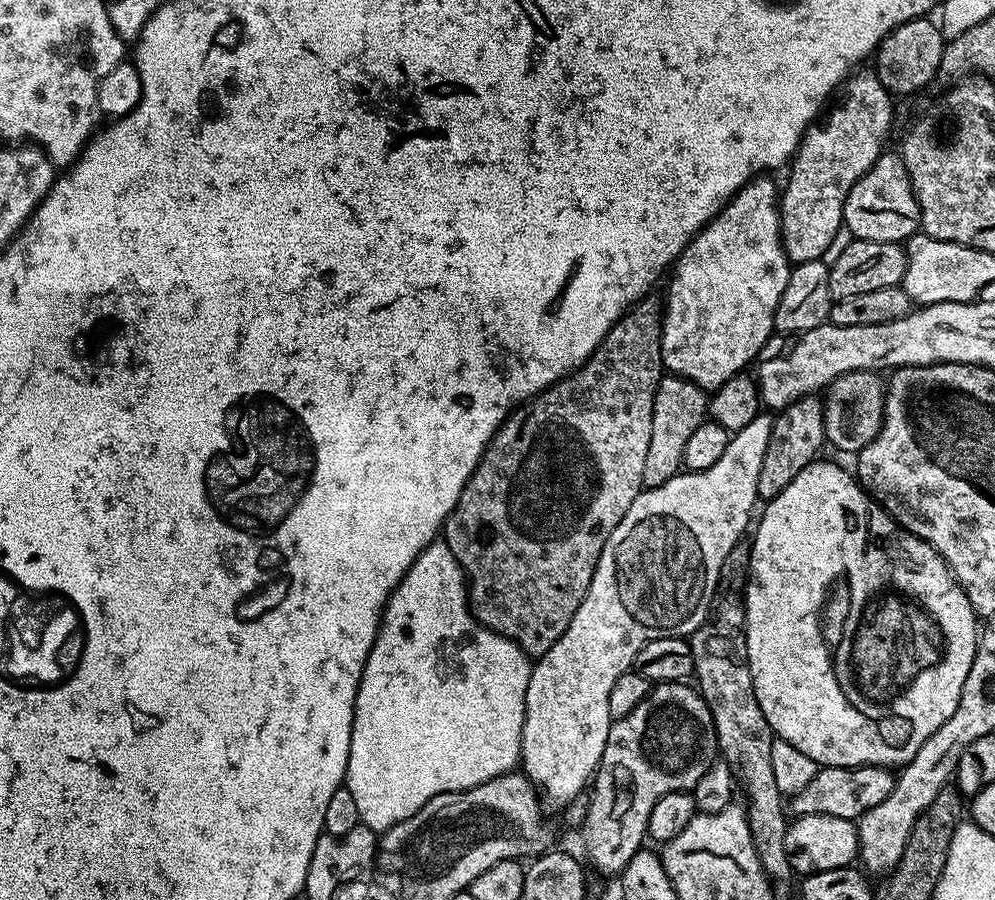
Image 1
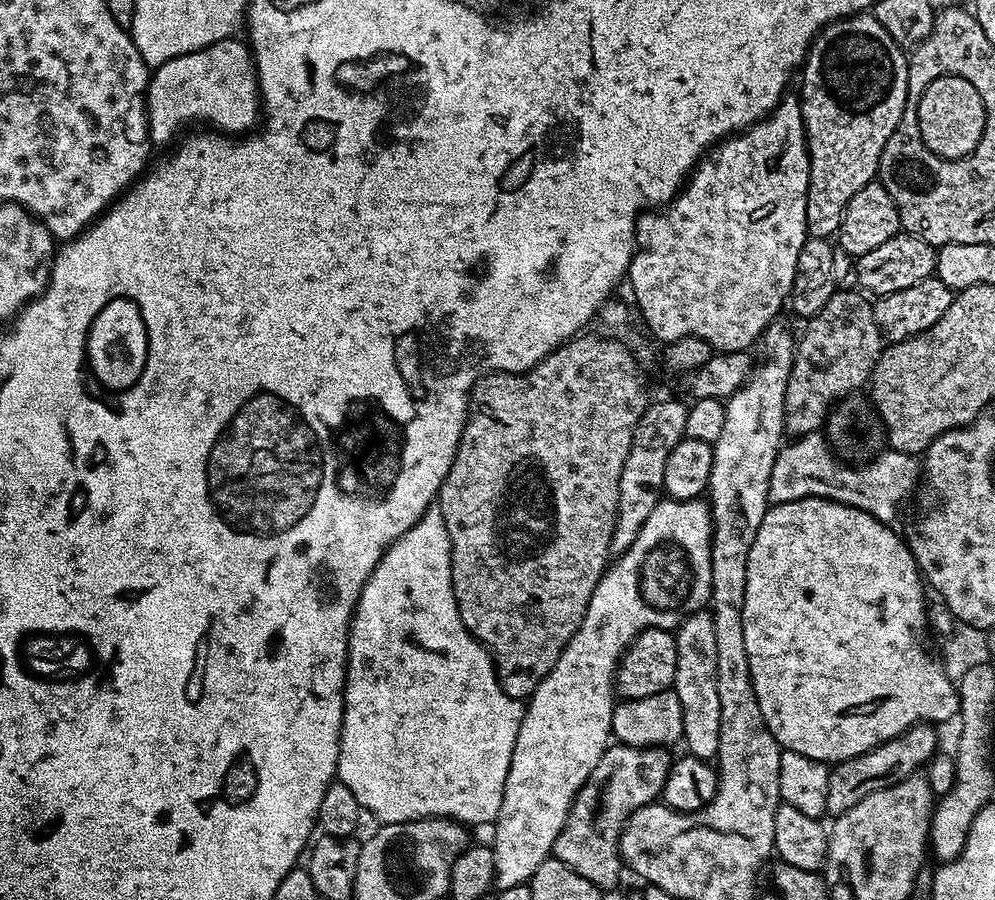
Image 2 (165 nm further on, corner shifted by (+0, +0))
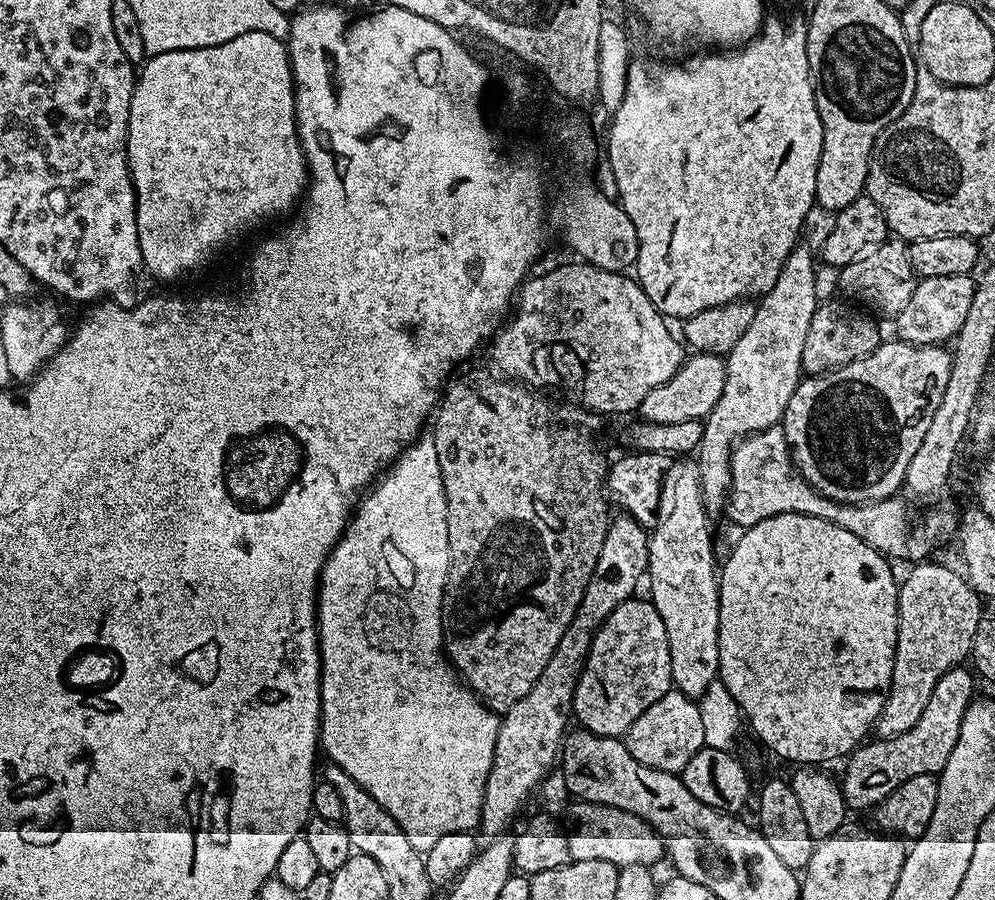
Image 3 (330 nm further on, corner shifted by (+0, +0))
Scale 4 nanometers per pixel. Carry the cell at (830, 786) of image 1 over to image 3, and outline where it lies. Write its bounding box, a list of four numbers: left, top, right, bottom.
[842,666,977,810]

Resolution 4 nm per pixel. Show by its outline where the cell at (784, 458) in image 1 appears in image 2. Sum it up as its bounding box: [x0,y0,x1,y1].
[784,290,886,437]

